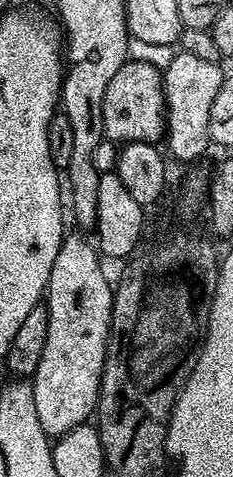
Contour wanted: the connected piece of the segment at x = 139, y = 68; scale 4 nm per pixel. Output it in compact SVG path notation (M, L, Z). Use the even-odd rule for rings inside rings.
M126 61L104 90L101 118L103 137L115 144L159 143L165 137L166 130L166 95L163 93L162 72L148 62Z

